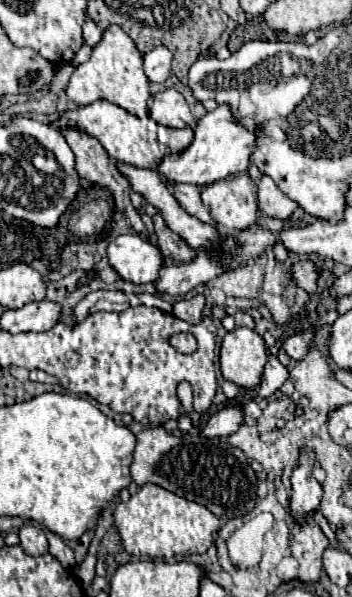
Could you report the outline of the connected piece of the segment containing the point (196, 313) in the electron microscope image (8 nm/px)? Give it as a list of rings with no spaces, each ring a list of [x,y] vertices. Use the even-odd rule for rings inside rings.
[[[196,295],[192,299],[184,299],[184,301],[176,301],[172,305],[172,313],[192,325],[198,325],[202,321],[202,309],[204,309],[204,297]]]

